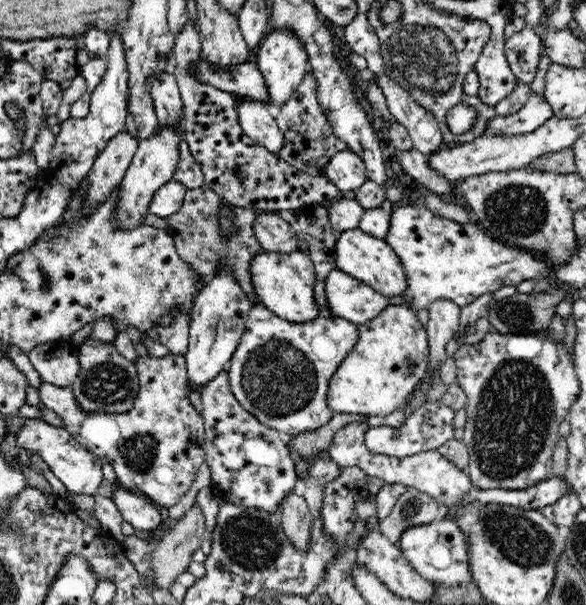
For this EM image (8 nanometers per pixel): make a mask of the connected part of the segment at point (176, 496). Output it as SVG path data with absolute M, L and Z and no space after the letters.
M169 354L164 357L139 356L134 364L138 371L139 393L130 410L123 413L85 411L75 400L72 388L59 388L46 383L43 379L39 396L42 405L52 409L61 417L65 429L81 445L84 445L85 449L93 452L103 464L109 463L113 467L118 481L126 489L138 488L157 505L169 509L183 499L183 495L189 491L201 463L206 461L204 419L202 414L193 408L189 400L191 390L187 379L187 362L183 354Z

